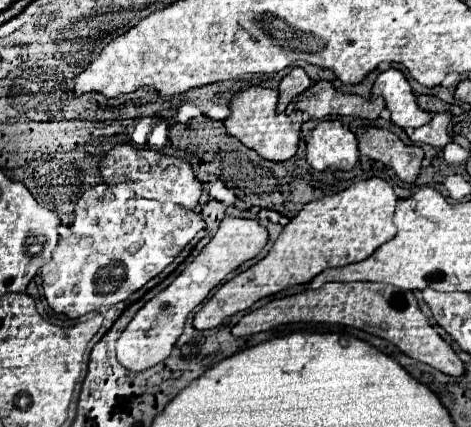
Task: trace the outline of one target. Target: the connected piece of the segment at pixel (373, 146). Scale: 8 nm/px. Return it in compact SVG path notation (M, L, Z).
M358 127L356 139L360 155L392 167L404 183L416 181L424 159L424 151L418 145L404 145L396 133L378 127Z

